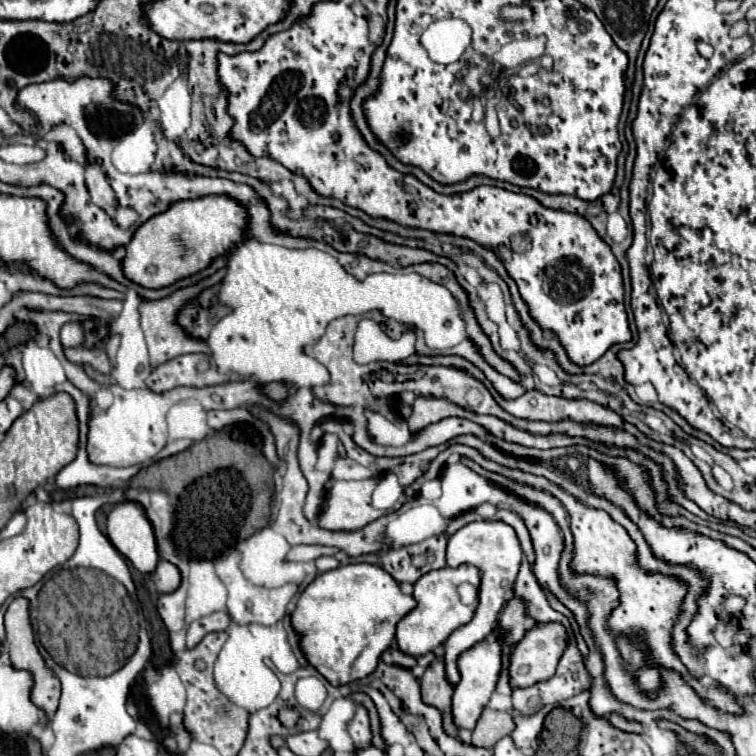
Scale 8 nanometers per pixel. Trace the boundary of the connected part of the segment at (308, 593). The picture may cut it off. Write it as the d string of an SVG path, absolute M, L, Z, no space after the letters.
M350 563L340 565L332 571L320 573L298 597L296 607L292 611L292 629L300 635L300 649L308 663L334 687L358 681L370 675L380 655L390 647L394 639L396 623L416 607L416 601L410 595L400 591L400 585L394 581L390 573L386 573L380 565L372 563Z

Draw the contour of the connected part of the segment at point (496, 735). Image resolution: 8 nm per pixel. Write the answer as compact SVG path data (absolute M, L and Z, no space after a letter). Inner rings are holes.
M484 709L480 721L476 723L472 731L472 745L474 747L494 747L496 741L502 737L510 735L514 729L514 721L510 713L504 711L494 711L494 709Z

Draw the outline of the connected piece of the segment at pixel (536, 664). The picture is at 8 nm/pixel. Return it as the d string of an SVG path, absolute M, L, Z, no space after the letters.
M546 623L546 625L532 627L510 655L510 669L508 669L510 687L524 689L540 681L548 681L554 675L564 649L566 649L566 629L560 623Z

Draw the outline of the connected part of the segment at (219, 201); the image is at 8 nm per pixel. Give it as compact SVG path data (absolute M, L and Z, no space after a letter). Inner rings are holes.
M208 195L178 201L168 211L154 215L136 229L132 241L126 245L126 257L122 259L124 275L140 287L168 287L182 277L206 269L216 255L224 255L224 251L240 243L244 231L246 211L230 197Z

